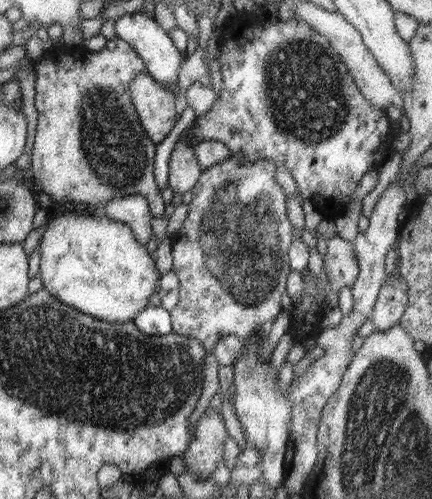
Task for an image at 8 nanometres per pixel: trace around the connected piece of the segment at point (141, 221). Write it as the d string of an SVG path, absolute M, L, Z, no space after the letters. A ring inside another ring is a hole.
M130 195L122 198L113 198L105 202L102 207L97 206L96 212L103 213L117 223L126 223L132 226L138 242L147 245L151 237L152 213L148 201L142 195Z

